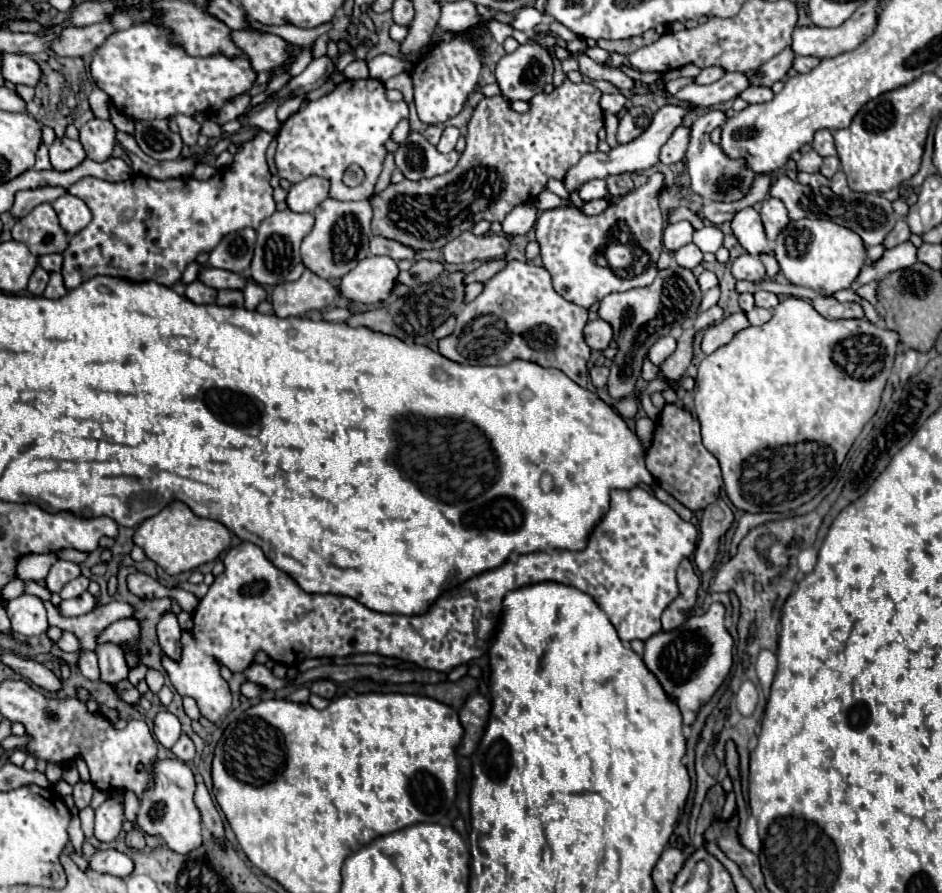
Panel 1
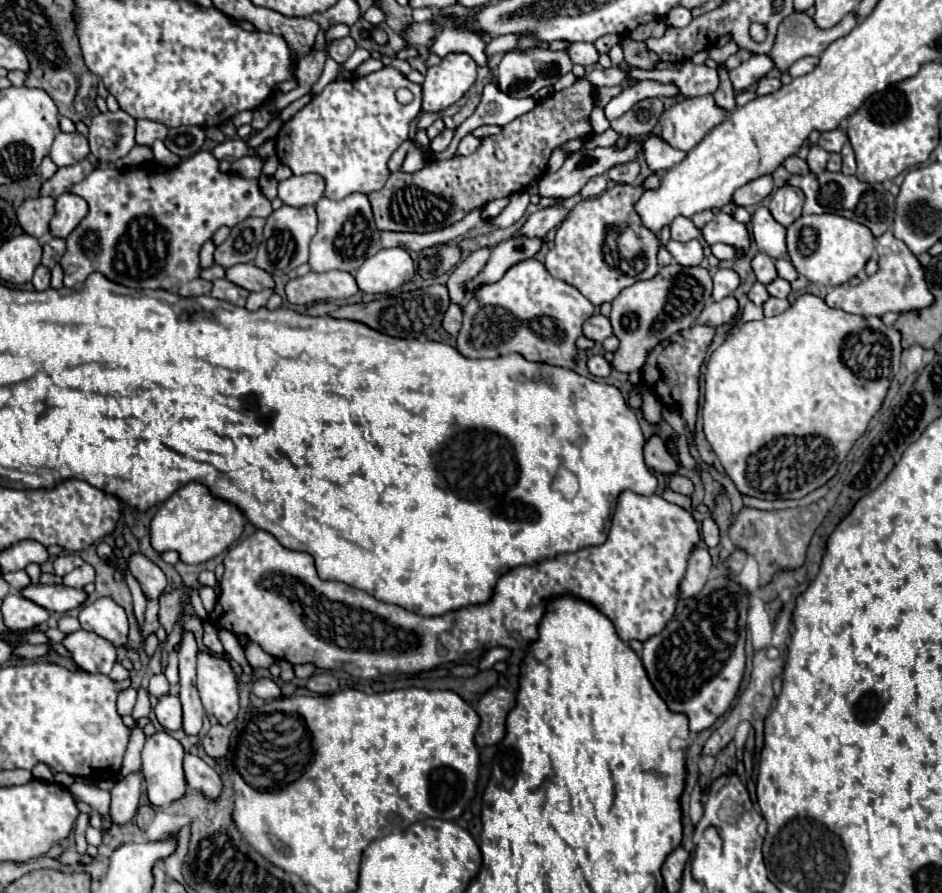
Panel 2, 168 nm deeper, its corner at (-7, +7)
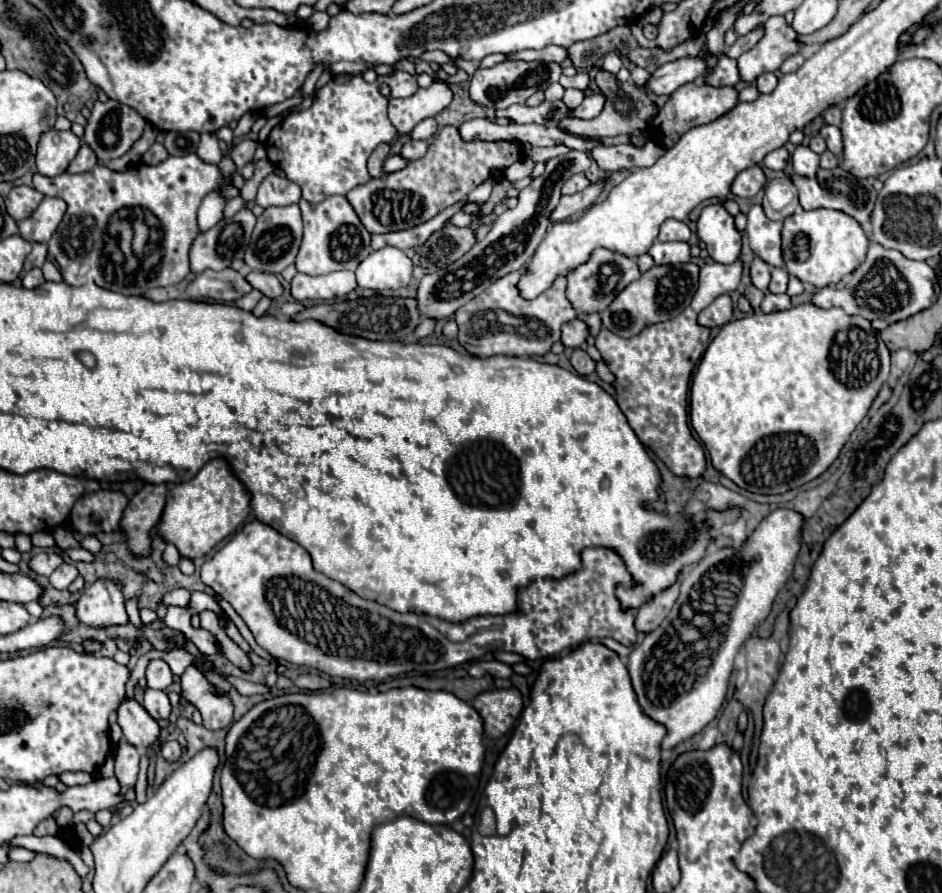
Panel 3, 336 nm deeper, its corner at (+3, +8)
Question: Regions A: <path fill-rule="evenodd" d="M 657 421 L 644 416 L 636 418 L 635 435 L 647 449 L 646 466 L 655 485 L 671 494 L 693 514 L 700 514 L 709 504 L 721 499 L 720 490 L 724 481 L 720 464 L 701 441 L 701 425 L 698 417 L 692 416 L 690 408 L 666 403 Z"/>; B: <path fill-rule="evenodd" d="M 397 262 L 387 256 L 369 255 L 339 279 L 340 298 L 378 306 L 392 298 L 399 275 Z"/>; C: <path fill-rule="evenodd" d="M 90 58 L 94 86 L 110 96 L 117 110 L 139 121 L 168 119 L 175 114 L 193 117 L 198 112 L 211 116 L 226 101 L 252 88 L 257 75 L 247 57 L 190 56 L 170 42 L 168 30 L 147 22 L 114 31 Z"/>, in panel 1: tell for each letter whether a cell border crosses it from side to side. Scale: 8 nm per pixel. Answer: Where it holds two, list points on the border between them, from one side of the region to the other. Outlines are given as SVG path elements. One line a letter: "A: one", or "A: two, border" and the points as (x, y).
A: two, border (655, 421), (652, 439), (647, 449)
B: one
C: one

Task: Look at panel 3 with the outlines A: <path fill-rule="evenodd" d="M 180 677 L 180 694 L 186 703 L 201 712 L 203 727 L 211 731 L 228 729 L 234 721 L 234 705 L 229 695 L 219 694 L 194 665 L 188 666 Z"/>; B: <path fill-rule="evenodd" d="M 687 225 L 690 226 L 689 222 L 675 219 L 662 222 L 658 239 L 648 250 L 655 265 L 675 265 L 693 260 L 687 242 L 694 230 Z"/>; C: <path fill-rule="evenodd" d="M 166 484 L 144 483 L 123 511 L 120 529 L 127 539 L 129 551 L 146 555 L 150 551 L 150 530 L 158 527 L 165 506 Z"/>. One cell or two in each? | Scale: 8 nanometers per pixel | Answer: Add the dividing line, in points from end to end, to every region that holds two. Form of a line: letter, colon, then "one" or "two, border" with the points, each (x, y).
A: one
B: two, border (657, 239), (662, 241), (679, 240), (686, 243)
C: one

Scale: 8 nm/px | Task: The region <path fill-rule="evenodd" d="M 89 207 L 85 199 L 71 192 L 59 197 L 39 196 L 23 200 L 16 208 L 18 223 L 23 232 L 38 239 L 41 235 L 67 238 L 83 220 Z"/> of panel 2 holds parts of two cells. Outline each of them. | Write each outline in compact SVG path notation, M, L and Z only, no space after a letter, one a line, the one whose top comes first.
M71 192L62 193L56 198L55 214L49 221L49 237L67 238L88 211L89 207L85 199Z
M49 196L23 200L16 208L16 217L23 232L38 239L43 239L43 233L49 235L49 221L55 214L55 202L56 198Z

